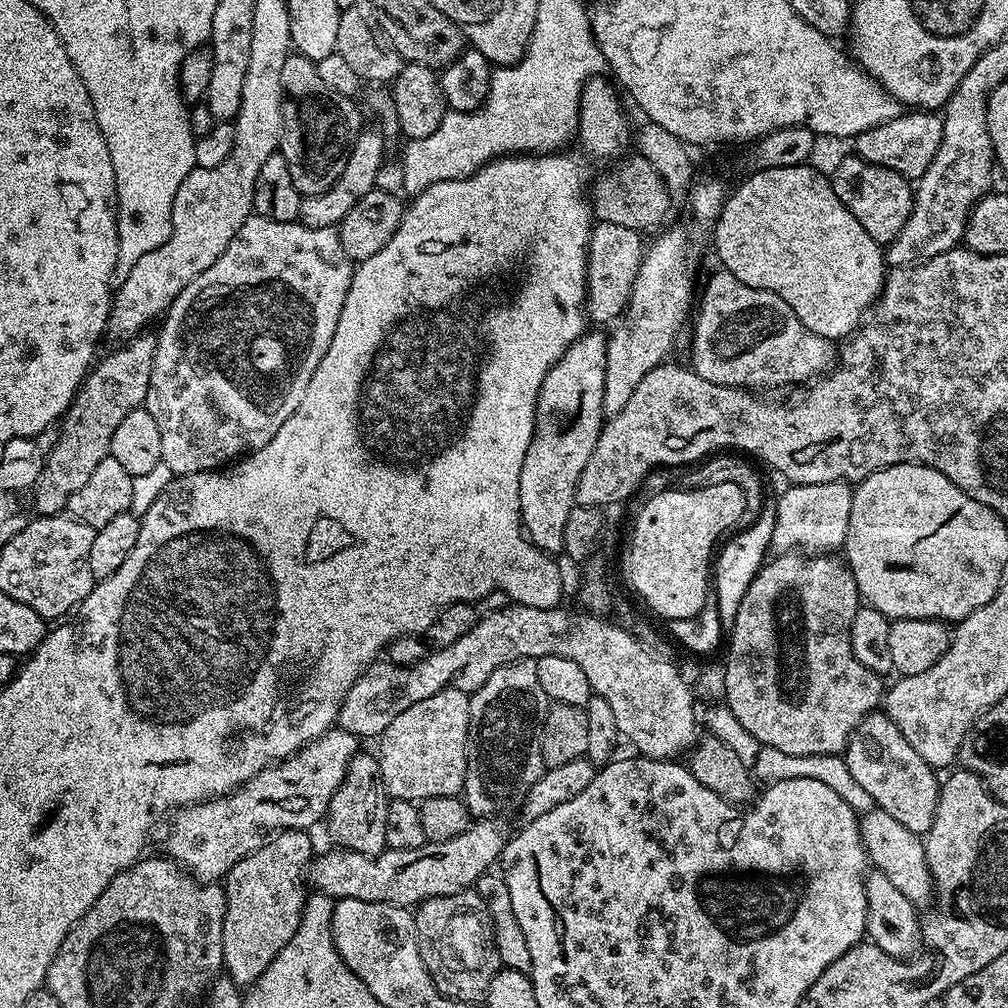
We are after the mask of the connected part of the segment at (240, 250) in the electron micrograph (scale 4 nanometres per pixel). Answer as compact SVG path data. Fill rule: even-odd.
M253 214L246 222L242 222L238 234L234 234L214 266L210 266L210 270L202 270L202 274L198 274L190 286L180 291L159 325L161 328L156 336L156 353L152 356L150 386L144 399L148 412L154 414L154 422L158 422L158 434L162 434L161 461L173 474L185 476L219 470L229 462L266 446L266 442L278 434L282 422L286 422L286 418L298 410L298 402L302 402L306 386L310 386L310 378L314 370L318 370L318 362L322 362L322 354L326 354L330 346L330 338L334 338L334 326L338 326L342 302L346 302L353 271L354 261L348 257L346 250L342 250L340 234L336 228L305 228L299 222L274 222L265 216Z

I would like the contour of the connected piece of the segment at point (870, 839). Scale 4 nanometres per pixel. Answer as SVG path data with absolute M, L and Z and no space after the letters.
M875 806L863 813L859 822L860 837L871 867L886 874L886 878L890 878L890 882L894 882L894 886L898 886L898 890L902 890L912 904L923 906L932 896L932 884L934 888L934 877L926 862L923 839L917 833L906 830L898 818L890 818L890 814Z

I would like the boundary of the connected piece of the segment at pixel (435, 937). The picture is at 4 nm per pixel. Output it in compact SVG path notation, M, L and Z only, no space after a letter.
M474 890L446 894L423 900L414 915L422 962L436 989L469 1006L476 1006L479 1000L481 1003L488 995L494 974L502 967L487 899Z

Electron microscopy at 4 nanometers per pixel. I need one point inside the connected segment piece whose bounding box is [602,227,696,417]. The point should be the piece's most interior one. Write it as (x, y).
(658, 304)

